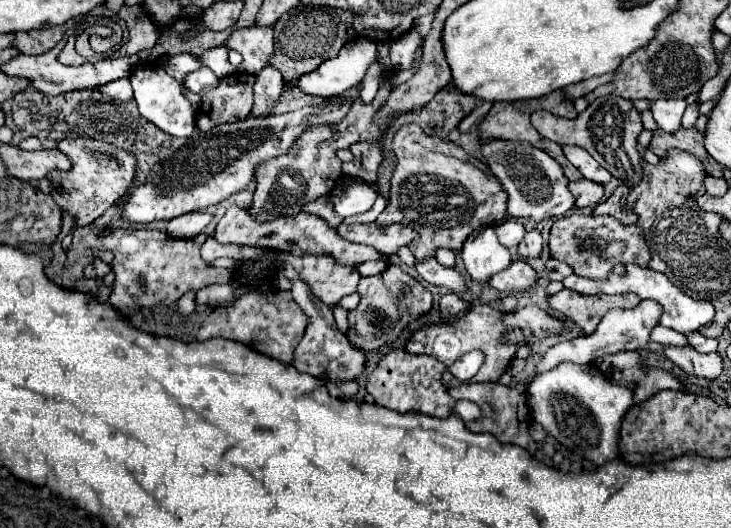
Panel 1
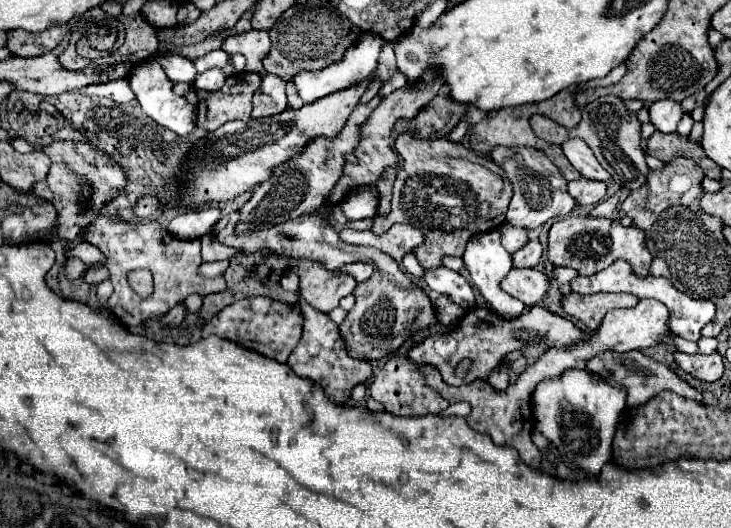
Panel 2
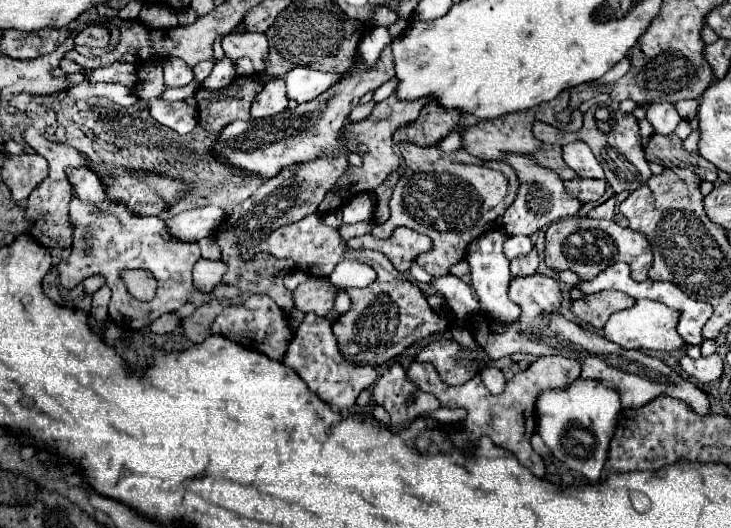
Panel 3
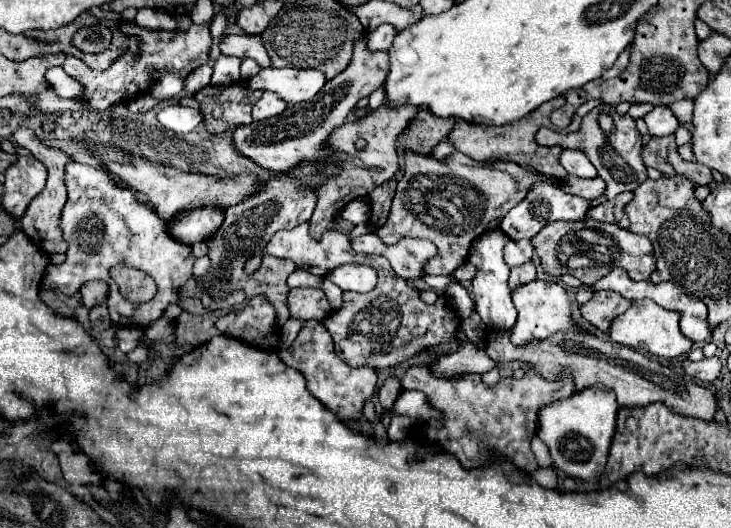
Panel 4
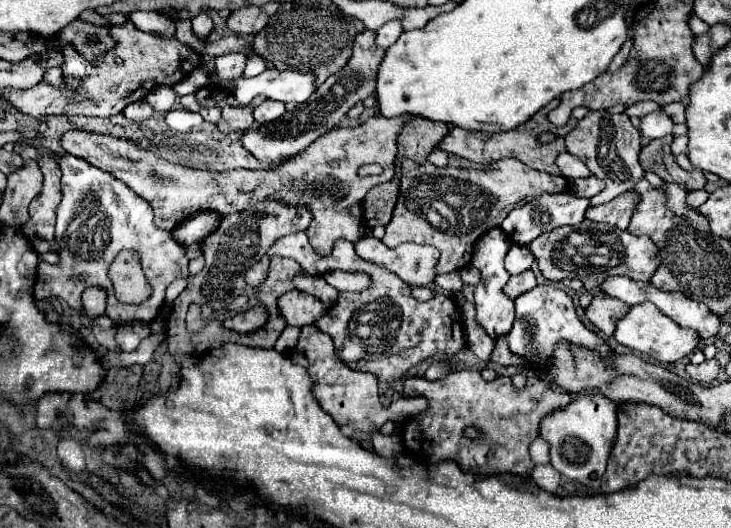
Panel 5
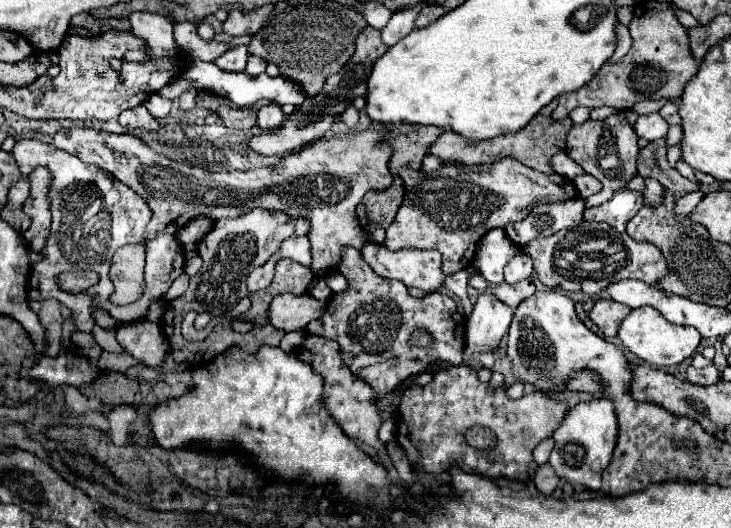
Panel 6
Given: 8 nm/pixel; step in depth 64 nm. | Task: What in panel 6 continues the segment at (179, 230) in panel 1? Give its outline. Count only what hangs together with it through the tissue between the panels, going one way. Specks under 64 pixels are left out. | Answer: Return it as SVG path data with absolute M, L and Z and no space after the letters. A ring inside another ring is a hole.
M196 218L196 220L190 220L184 228L180 228L180 232L176 234L176 240L178 240L182 246L198 244L200 238L204 238L210 230L212 230L212 220Z

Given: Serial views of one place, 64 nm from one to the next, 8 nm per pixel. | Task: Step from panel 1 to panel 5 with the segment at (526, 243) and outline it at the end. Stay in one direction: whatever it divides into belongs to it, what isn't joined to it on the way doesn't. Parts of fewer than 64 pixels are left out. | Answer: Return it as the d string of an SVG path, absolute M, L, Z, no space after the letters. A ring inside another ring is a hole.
M528 270L524 274L518 274L518 276L512 276L508 280L508 284L504 286L504 292L508 294L510 300L516 300L520 294L532 290L536 286L536 278L534 278L534 272Z

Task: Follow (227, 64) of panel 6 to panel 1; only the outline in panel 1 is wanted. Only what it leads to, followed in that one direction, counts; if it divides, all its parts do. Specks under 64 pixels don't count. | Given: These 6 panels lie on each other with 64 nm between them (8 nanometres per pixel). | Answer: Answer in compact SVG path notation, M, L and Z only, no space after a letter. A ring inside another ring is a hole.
M200 68L200 70L186 76L184 86L192 92L202 92L206 88L216 88L218 82L220 82L220 78L210 68Z

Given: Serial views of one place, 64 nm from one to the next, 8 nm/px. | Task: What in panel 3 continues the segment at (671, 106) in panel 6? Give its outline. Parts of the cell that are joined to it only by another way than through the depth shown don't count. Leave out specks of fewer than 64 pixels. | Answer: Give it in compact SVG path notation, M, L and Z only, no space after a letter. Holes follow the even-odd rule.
M682 100L682 102L676 102L674 106L676 106L680 118L684 118L684 120L692 120L694 114L696 114L698 102L696 102L696 100Z

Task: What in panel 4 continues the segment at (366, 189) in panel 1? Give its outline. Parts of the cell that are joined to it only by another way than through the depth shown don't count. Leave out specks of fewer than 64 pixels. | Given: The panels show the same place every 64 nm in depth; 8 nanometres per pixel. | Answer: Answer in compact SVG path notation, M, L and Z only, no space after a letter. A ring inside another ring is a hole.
M358 198L358 200L350 202L350 204L344 208L342 218L346 218L346 220L352 222L352 224L366 222L366 220L368 220L368 202L366 202L364 198Z

